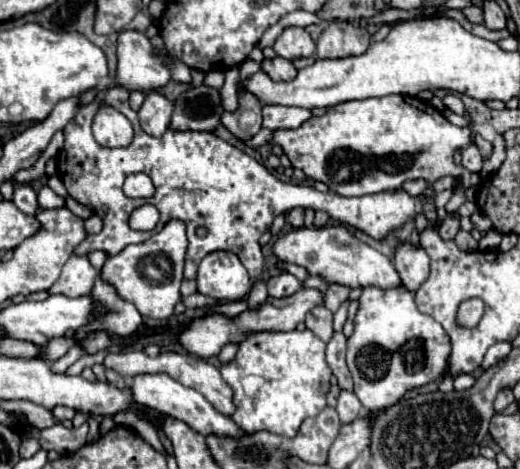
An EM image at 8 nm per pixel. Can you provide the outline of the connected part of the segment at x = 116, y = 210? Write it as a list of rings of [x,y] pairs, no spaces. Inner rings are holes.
[[[125,88],[99,90],[97,98],[83,106],[79,114],[65,126],[65,144],[57,154],[57,176],[67,188],[67,194],[79,204],[95,210],[103,218],[103,230],[99,234],[87,236],[83,244],[75,250],[77,254],[87,254],[91,250],[103,250],[107,256],[119,254],[125,246],[137,244],[159,232],[169,220],[177,218],[187,224],[189,250],[185,256],[185,278],[181,286],[181,296],[197,292],[195,274],[199,262],[217,250],[235,252],[241,264],[247,268],[251,278],[257,278],[263,268],[263,254],[259,246],[261,234],[269,228],[273,218],[291,208],[313,208],[325,210],[331,218],[341,224],[351,224],[373,238],[383,238],[389,230],[401,228],[407,220],[415,218],[415,204],[419,198],[411,198],[401,190],[379,192],[361,198],[343,198],[335,192],[317,192],[315,188],[301,184],[283,184],[273,174],[267,172],[255,158],[247,156],[233,144],[217,138],[213,132],[177,132],[167,130],[161,138],[147,136],[137,120],[137,112],[129,106],[129,94]],[[99,102],[111,104],[133,124],[133,142],[125,148],[105,148],[99,146],[91,134],[91,120],[97,112]],[[145,172],[155,186],[153,198],[127,198],[123,194],[123,182],[129,174]],[[153,204],[161,212],[161,222],[151,232],[135,232],[129,228],[129,214],[143,206]],[[197,228],[207,228],[205,236],[197,234]]]

